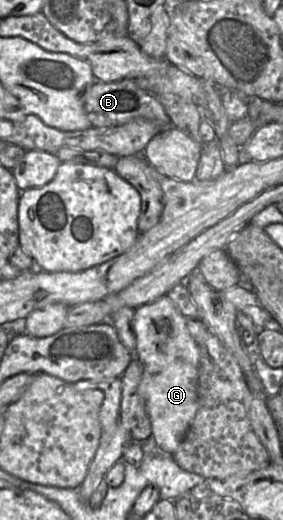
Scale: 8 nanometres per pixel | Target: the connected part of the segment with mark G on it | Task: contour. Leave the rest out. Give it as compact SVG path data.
M166 295L142 305L135 310L134 326L136 332L135 356L143 367L139 394L145 402L145 409L152 428L152 440L163 452L173 454L182 442L191 425L198 407L198 377L200 349L186 326L187 318L181 314L175 303Z

